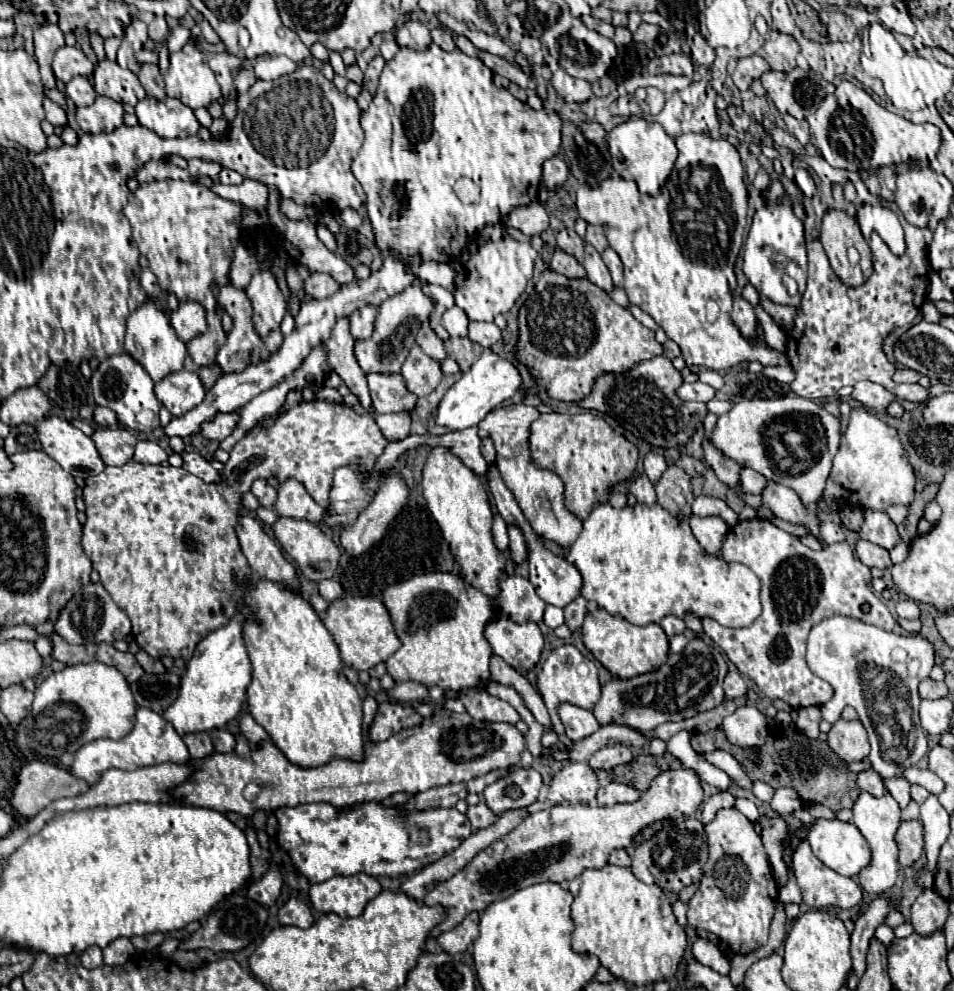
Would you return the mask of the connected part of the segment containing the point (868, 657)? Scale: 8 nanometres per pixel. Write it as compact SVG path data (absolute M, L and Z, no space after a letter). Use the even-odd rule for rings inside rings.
M828 617L822 623L812 627L812 631L808 635L806 661L808 661L808 667L810 667L810 671L814 675L822 677L824 681L828 681L834 687L834 697L820 706L823 720L834 724L840 719L844 707L852 705L858 711L860 721L862 721L862 725L866 727L866 731L870 735L872 751L870 751L868 759L870 759L872 767L878 771L878 775L882 779L902 777L906 767L902 767L898 763L886 763L882 759L880 737L878 737L878 733L876 733L876 729L874 729L874 725L872 725L872 721L870 721L870 717L866 713L866 703L864 703L864 697L862 697L862 681L858 677L856 679L852 679L852 677L848 679L848 671L858 671L858 665L864 665L864 663L872 661L878 667L888 669L894 675L898 675L902 681L906 681L906 687L908 687L909 692L909 704L912 705L914 717L916 717L916 711L918 711L918 705L920 705L918 683L930 675L930 669L934 665L932 643L928 639L920 637L920 635L918 637L902 637L902 635L878 629L874 625L862 623L862 621L852 619L852 617Z

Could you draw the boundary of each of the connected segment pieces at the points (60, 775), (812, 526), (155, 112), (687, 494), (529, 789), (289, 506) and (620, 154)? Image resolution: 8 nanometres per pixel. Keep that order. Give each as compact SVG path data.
M32 761L32 763L22 767L18 783L14 787L14 797L12 797L10 803L16 809L16 813L30 819L38 811L42 811L46 805L50 805L52 801L62 799L62 797L76 797L76 795L86 793L88 789L90 789L90 785L84 779L72 775L68 769L60 769L60 767L46 763L46 761Z
M768 481L762 491L762 503L772 509L772 513L790 523L804 523L814 537L818 537L818 519L806 511L796 491L776 481Z
M144 97L142 101L138 101L134 111L138 123L160 137L188 137L196 135L200 129L194 111L172 97L168 97L166 101Z
M670 465L664 471L662 479L656 483L656 493L658 493L658 505L662 505L674 517L684 519L692 513L690 505L694 501L694 495L690 487L690 477L678 465Z
M516 767L510 769L508 775L484 787L486 805L502 815L508 809L530 807L538 799L538 789L542 785L542 777L536 769Z
M286 479L278 485L278 499L274 511L284 517L306 519L310 523L320 523L324 509L310 497L306 487L296 479Z
M630 117L628 121L614 127L608 133L608 147L610 147L614 171L622 179L634 181L638 185L638 191L646 193L646 195L658 195L660 187L668 179L670 171L674 169L674 163L678 157L674 139L670 139L664 133L664 129L660 129L660 125L638 119L638 117Z

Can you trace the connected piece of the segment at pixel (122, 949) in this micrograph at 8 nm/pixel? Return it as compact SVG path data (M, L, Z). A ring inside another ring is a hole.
M118 937L116 941L112 941L110 945L106 945L104 949L102 949L102 953L104 953L104 963L106 965L122 965L122 963L126 963L132 955L134 955L134 945L130 943L130 939L126 939L126 937Z

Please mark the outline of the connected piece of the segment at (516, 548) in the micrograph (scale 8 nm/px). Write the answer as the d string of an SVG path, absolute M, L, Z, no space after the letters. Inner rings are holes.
M508 525L508 535L510 535L510 557L514 563L522 563L526 559L524 533L520 533L520 527L516 525Z

